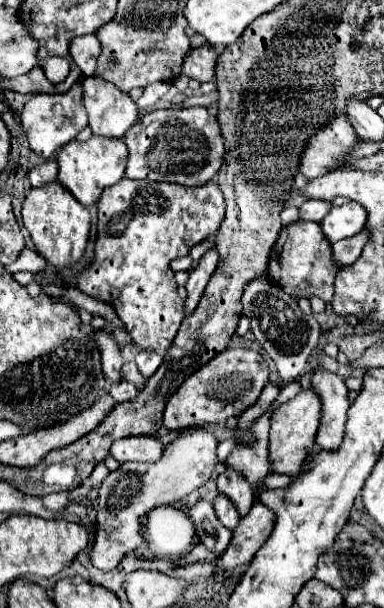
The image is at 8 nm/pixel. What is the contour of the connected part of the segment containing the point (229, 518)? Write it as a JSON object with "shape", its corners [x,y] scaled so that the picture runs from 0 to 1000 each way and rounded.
{"shape":[[[570,813],[555,829],[560,829],[560,842],[565,842],[565,852],[576,855],[576,862],[591,865],[596,872],[612,872],[612,865],[628,855],[628,849],[622,849],[617,836],[607,832],[607,826],[586,813]]]}

